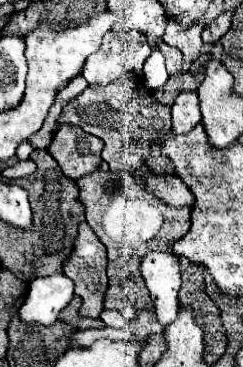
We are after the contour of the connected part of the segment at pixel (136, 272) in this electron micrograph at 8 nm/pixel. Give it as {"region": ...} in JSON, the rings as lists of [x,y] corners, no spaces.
{"region":[[[91,172],[77,180],[79,198],[85,204],[85,218],[91,230],[107,248],[109,288],[105,292],[105,308],[117,308],[123,314],[153,308],[145,280],[141,276],[141,260],[147,252],[171,252],[173,244],[187,234],[191,226],[191,208],[173,208],[149,194],[139,182],[125,172]]]}

